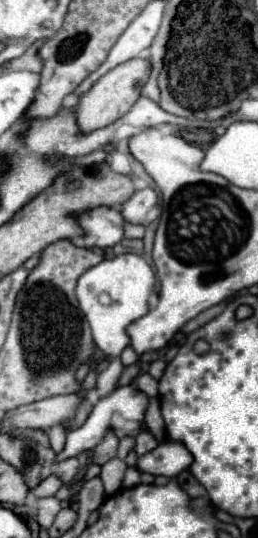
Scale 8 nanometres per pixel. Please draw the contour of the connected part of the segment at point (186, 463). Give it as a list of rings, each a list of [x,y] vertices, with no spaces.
[[[166,439],[160,443],[154,451],[142,455],[136,463],[140,471],[152,473],[152,475],[166,475],[166,477],[176,477],[178,473],[186,471],[192,465],[194,457],[192,453],[178,441]]]

